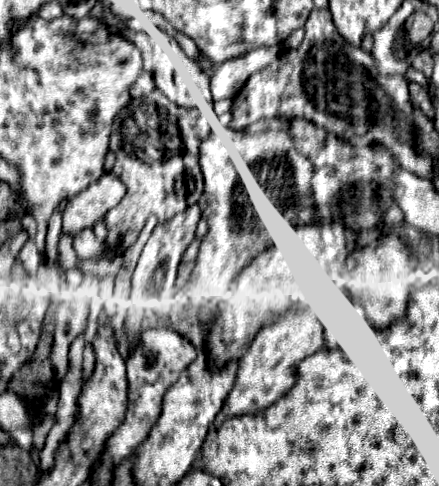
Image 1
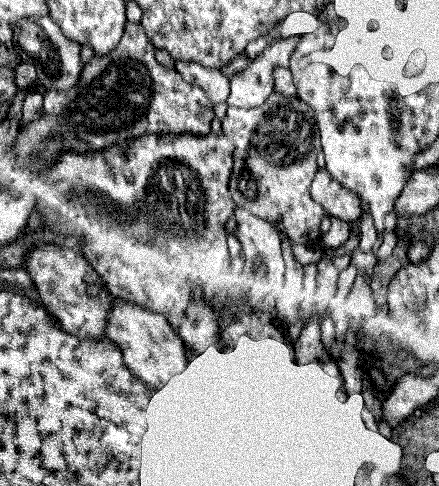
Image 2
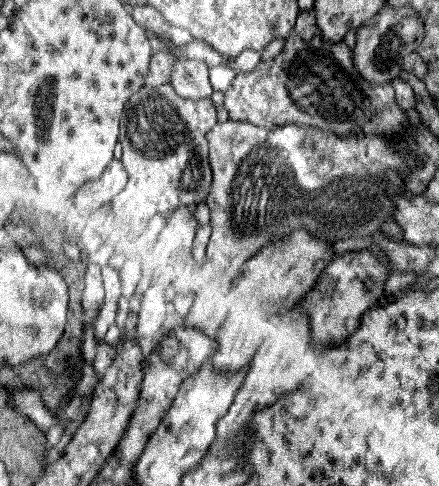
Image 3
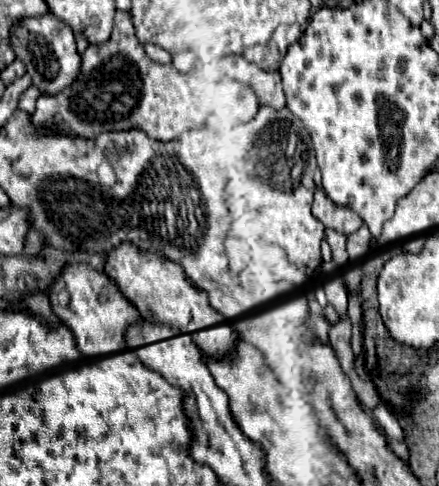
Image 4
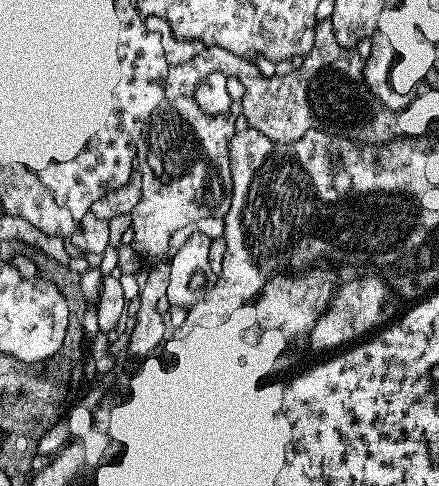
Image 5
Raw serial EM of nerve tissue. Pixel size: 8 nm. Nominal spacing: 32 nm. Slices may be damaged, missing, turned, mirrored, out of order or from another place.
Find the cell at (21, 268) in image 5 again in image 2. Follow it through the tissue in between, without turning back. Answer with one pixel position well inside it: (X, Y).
(418, 251)

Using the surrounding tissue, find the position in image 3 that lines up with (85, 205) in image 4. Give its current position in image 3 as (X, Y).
(345, 198)

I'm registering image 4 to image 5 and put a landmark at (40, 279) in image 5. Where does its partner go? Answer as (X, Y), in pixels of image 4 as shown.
(406, 255)

